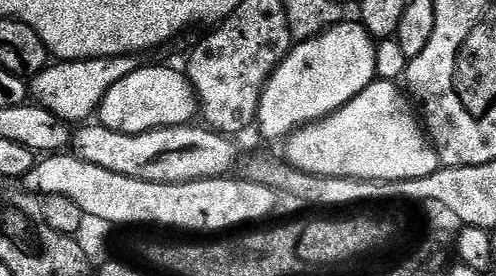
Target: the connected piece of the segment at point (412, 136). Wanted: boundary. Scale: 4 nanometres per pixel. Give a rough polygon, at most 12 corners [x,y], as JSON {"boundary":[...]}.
{"boundary":[[373,81],[292,131],[306,174],[398,182],[442,167],[409,96]]}

